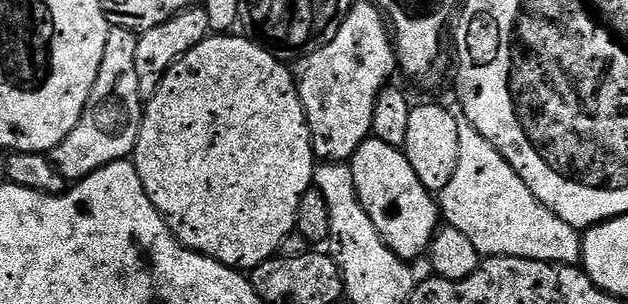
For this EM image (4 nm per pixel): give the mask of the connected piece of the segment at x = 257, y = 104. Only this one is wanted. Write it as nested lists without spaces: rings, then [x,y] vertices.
[[[220,32],[215,36],[204,38],[186,56],[182,56],[166,72],[158,92],[153,98],[147,99],[144,108],[144,119],[138,136],[134,165],[142,176],[146,192],[158,208],[158,212],[171,228],[173,236],[187,246],[189,250],[197,250],[208,258],[218,260],[233,270],[251,272],[270,258],[277,257],[282,240],[290,236],[296,228],[298,204],[302,204],[302,196],[313,189],[318,159],[312,147],[312,133],[308,127],[308,117],[300,99],[300,89],[296,86],[293,71],[283,66],[281,59],[272,51],[252,41],[251,37],[235,38],[235,33]]]

